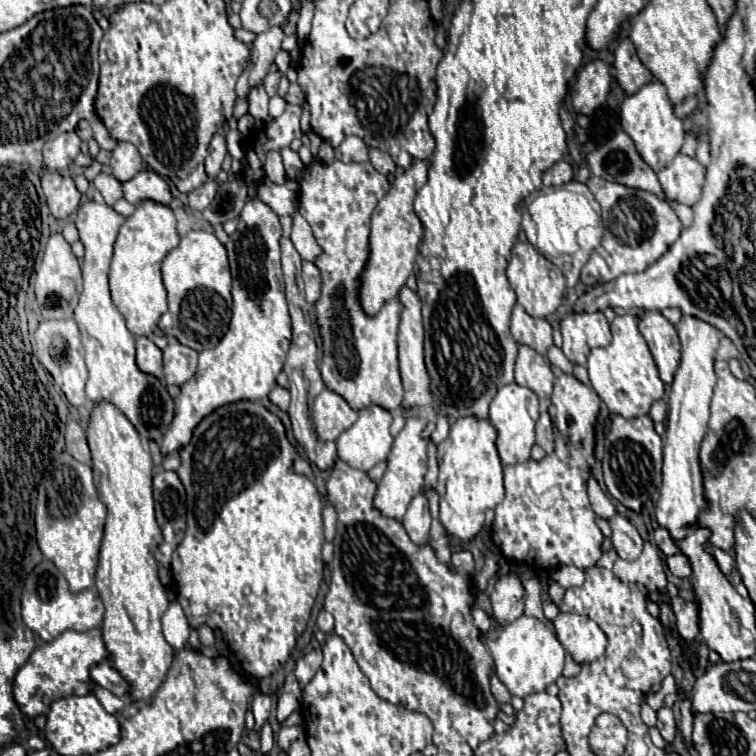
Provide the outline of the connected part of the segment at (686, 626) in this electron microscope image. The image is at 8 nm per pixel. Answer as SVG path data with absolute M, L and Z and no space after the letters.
M674 598L672 610L676 616L678 634L684 640L694 640L698 636L698 610L694 610L694 602L684 602L682 598Z

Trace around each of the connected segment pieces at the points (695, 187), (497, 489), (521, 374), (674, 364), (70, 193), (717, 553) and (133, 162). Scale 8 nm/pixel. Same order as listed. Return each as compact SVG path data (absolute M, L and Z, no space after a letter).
M678 154L672 164L658 172L658 180L668 200L694 206L704 186L704 166L696 158Z
M462 416L450 422L450 434L438 448L438 496L440 522L452 538L470 540L484 526L484 512L496 508L504 500L502 462L496 448L496 428L488 418Z
M520 346L516 358L516 382L538 394L538 398L550 398L554 372L546 358L530 346Z
M640 312L638 328L656 360L660 378L670 384L680 366L680 340L674 326L660 312Z
M44 172L42 174L42 190L44 190L50 212L58 220L70 218L80 206L82 194L78 192L74 180L68 174Z
M708 546L708 550L710 550L710 554L714 556L714 560L718 562L718 566L720 566L720 570L728 576L732 570L734 570L734 566L736 566L736 562L734 562L734 556L730 554L730 552L726 552L726 550L720 550L720 548L716 548L716 546Z
M118 142L112 150L110 168L114 178L118 178L120 182L130 180L134 174L138 174L138 170L142 170L142 156L138 148L130 142Z

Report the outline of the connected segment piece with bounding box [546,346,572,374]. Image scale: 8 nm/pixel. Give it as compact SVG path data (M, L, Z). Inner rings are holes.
M552 346L552 348L546 352L546 358L548 358L548 362L550 362L552 366L560 368L562 372L566 372L566 374L572 372L572 362L562 354L562 350L560 350L558 346Z

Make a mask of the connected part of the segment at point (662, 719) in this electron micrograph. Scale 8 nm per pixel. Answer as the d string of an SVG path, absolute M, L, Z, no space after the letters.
M662 706L662 708L658 710L658 722L656 722L656 728L660 730L660 734L662 734L662 738L664 738L666 742L672 742L672 740L674 740L678 728L676 728L676 722L674 722L672 708Z

